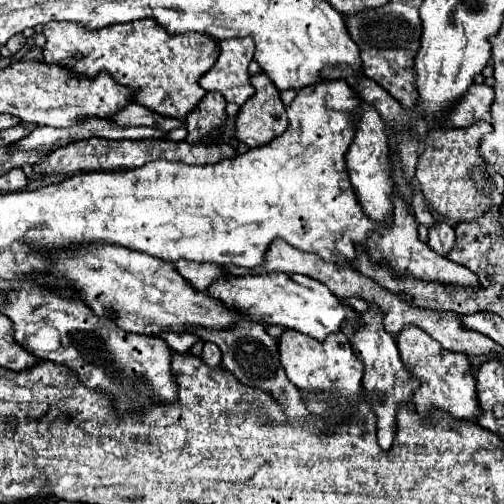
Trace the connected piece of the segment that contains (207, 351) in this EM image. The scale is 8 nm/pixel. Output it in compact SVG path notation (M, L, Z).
M205 343L203 347L203 361L209 365L209 367L217 367L221 363L221 351L217 349L217 345L213 343Z

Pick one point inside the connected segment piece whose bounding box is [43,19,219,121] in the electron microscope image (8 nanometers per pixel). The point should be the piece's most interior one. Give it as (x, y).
(164, 70)

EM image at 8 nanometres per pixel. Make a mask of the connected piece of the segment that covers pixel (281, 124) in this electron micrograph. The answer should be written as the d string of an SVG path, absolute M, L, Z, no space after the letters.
M265 73L253 75L251 85L255 87L255 95L239 109L235 129L241 143L259 147L271 143L287 129L287 115L281 93Z

